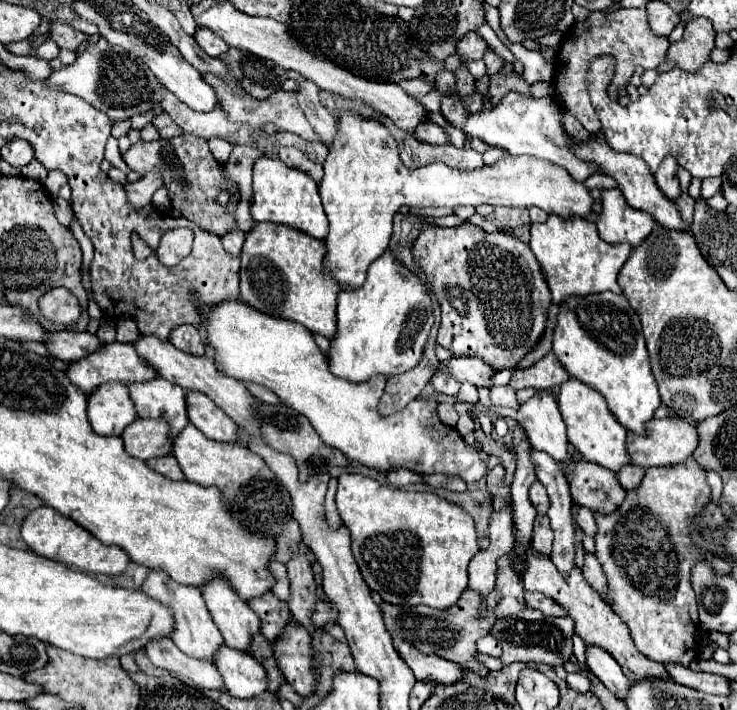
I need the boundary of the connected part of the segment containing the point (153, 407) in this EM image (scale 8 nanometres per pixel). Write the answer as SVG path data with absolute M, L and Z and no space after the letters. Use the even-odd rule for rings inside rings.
M159 376L151 382L129 384L129 392L139 418L165 418L171 422L173 434L179 434L189 424L185 390L177 384Z

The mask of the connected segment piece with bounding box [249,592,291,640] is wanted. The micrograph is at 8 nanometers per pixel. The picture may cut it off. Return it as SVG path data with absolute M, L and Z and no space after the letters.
M267 592L265 596L259 596L255 600L251 600L249 606L263 620L261 634L265 638L269 638L269 640L279 638L283 634L283 628L291 622L291 612L289 612L287 602L281 602L271 592Z

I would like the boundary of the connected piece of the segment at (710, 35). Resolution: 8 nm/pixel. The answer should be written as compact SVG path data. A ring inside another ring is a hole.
M693 18L685 24L683 40L669 46L667 60L675 60L677 68L697 72L715 48L715 30L709 20Z

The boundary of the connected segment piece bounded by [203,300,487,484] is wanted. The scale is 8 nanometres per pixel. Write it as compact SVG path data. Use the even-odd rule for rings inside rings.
M241 300L223 302L219 308L205 312L205 316L205 344L211 348L213 360L221 368L219 372L273 390L287 406L309 418L323 442L341 450L349 460L377 472L405 468L417 474L453 474L461 476L467 484L485 476L487 464L455 428L439 420L433 398L419 396L401 412L381 416L377 404L387 376L353 384L331 374L327 356L319 350L313 334L305 326L259 314L251 306L243 306Z

